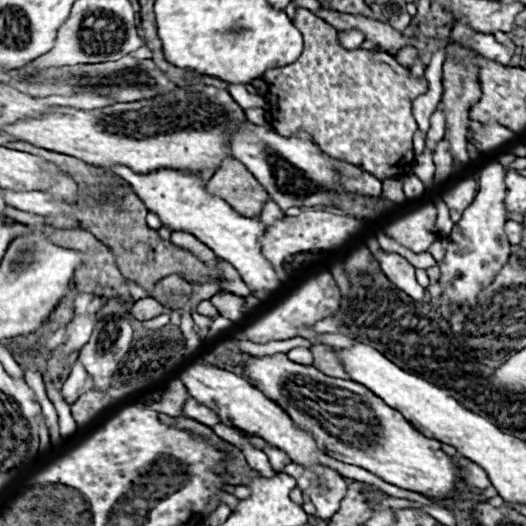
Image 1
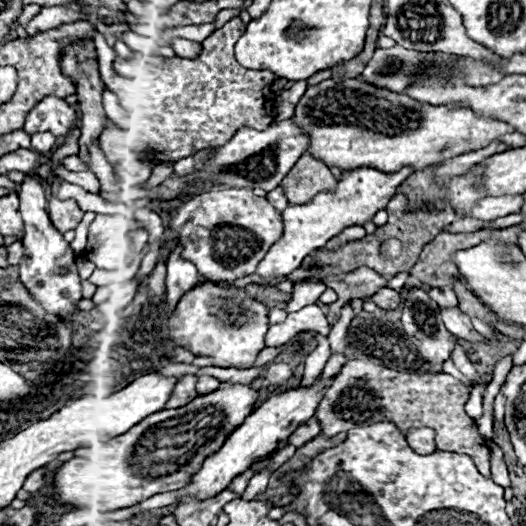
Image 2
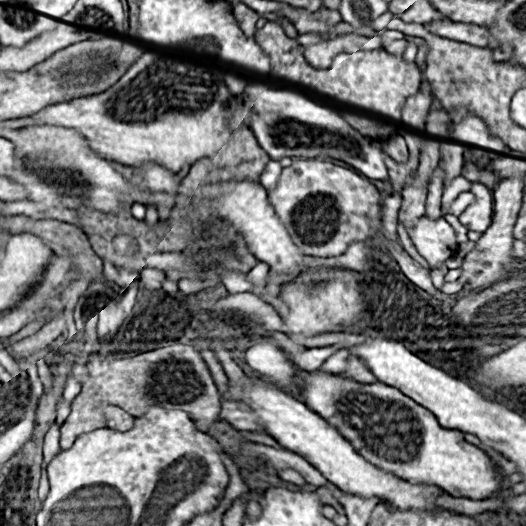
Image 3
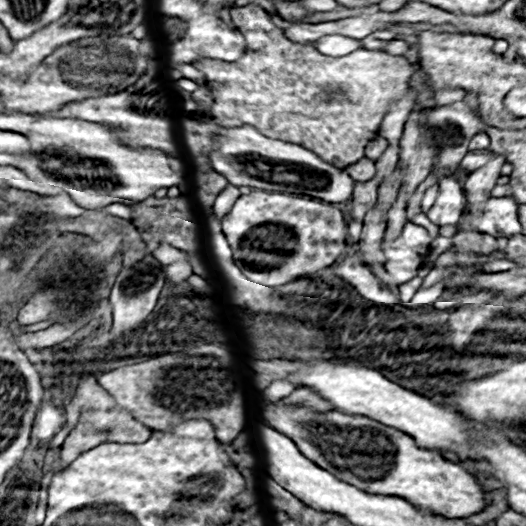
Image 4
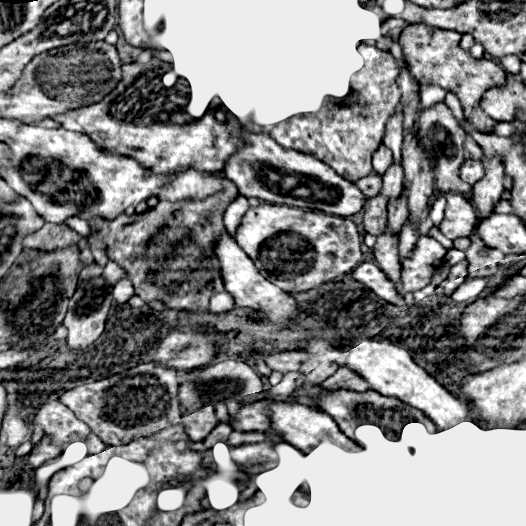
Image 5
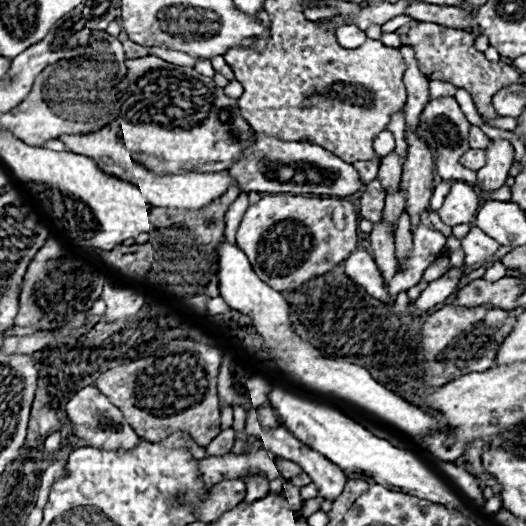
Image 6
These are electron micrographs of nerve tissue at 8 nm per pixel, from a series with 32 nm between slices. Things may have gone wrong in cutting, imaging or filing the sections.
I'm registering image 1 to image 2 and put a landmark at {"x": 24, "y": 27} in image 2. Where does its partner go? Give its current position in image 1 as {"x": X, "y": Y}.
{"x": 511, "y": 56}

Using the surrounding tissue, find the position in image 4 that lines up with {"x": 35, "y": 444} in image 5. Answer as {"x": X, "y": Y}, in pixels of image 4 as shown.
{"x": 69, "y": 435}

